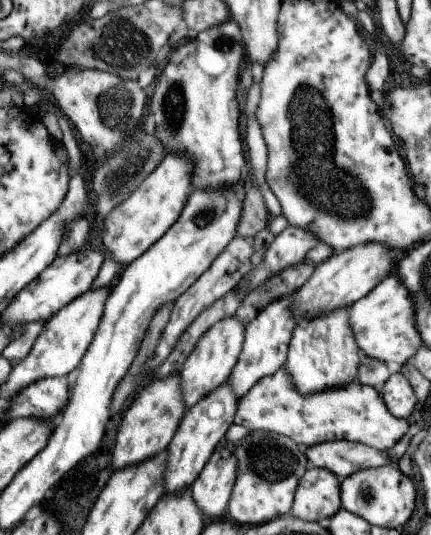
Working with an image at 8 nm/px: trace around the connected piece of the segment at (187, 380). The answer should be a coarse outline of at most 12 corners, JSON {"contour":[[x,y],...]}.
{"contour":[[246,327],[209,328],[180,371],[188,411],[230,379]]}

